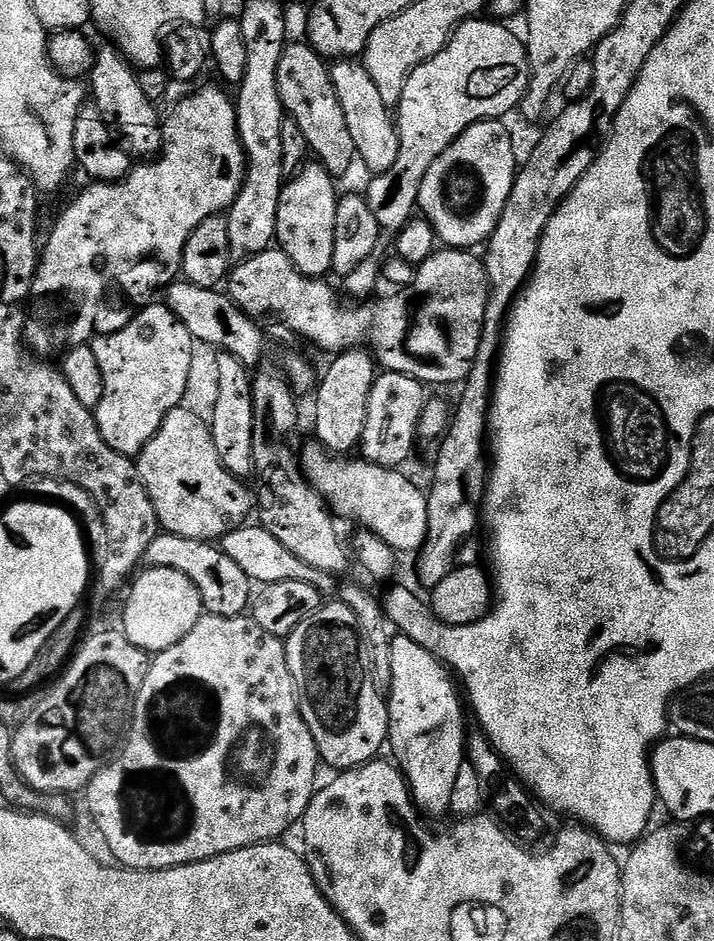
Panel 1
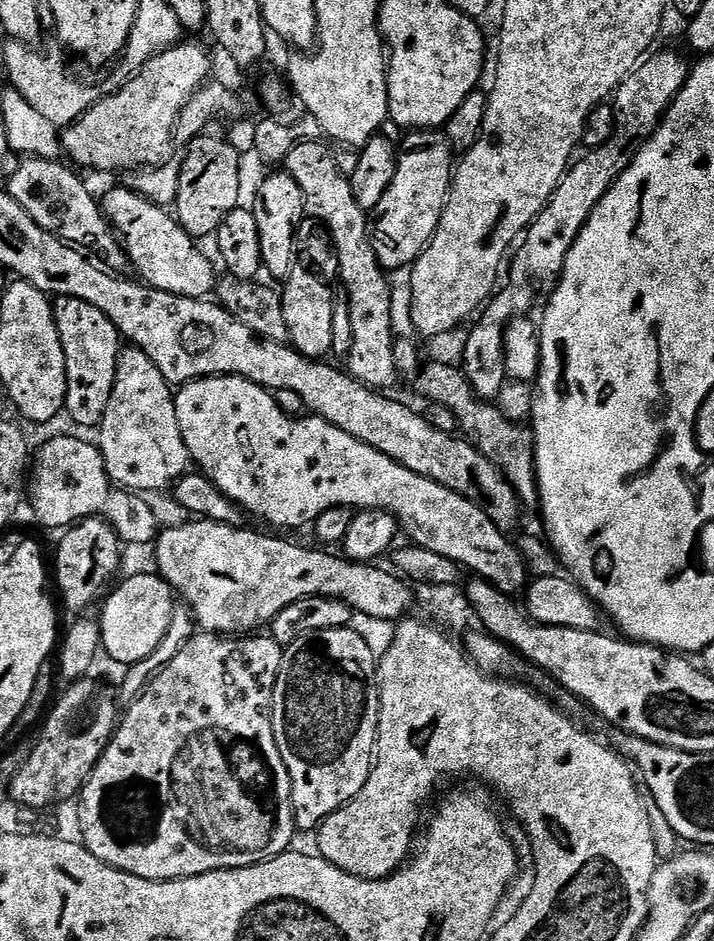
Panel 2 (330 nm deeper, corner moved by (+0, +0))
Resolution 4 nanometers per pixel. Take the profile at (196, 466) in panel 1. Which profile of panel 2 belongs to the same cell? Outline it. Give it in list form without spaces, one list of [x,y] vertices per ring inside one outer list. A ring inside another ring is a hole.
[[[128,346],[121,351],[116,364],[116,382],[106,414],[99,422],[99,432],[98,447],[104,455],[109,479],[130,493],[149,494],[171,489],[189,471],[190,457],[178,426],[173,385],[140,348]]]

